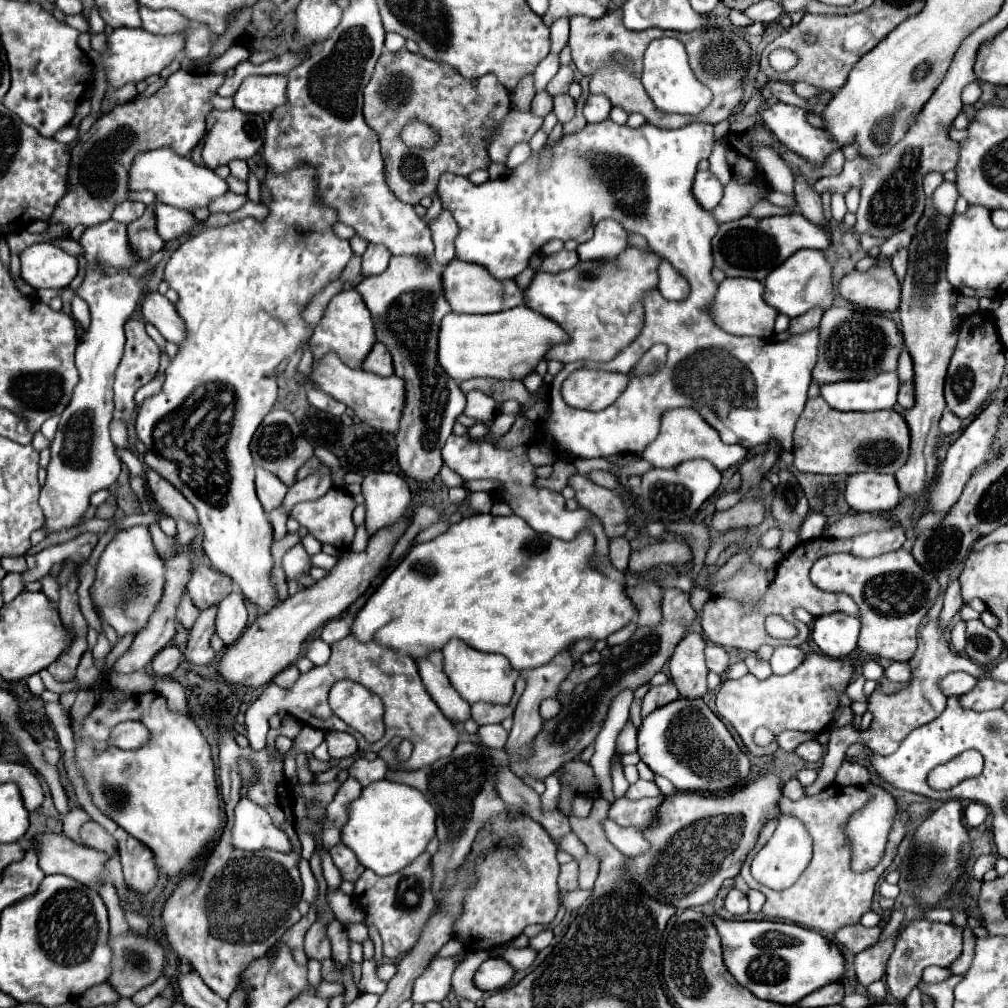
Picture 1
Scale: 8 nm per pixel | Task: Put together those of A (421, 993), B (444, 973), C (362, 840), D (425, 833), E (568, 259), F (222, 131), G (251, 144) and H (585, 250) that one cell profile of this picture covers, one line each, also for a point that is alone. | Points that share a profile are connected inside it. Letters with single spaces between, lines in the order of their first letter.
A B
C D
E
F G
H

